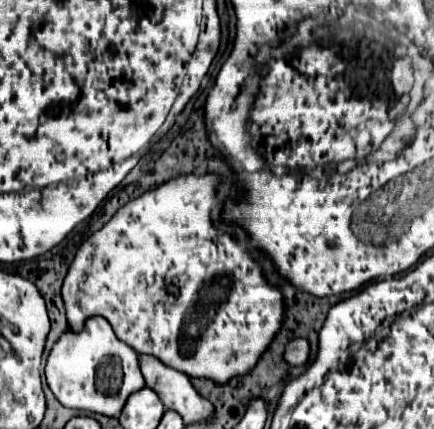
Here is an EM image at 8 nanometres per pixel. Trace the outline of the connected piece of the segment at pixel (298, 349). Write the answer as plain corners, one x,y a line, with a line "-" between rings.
294,338
294,340
290,340
290,344
286,346
286,352
284,352
286,362
292,364
292,366
302,366
302,364
306,364
308,356
310,356
310,344
308,344
308,340
304,340
304,338

